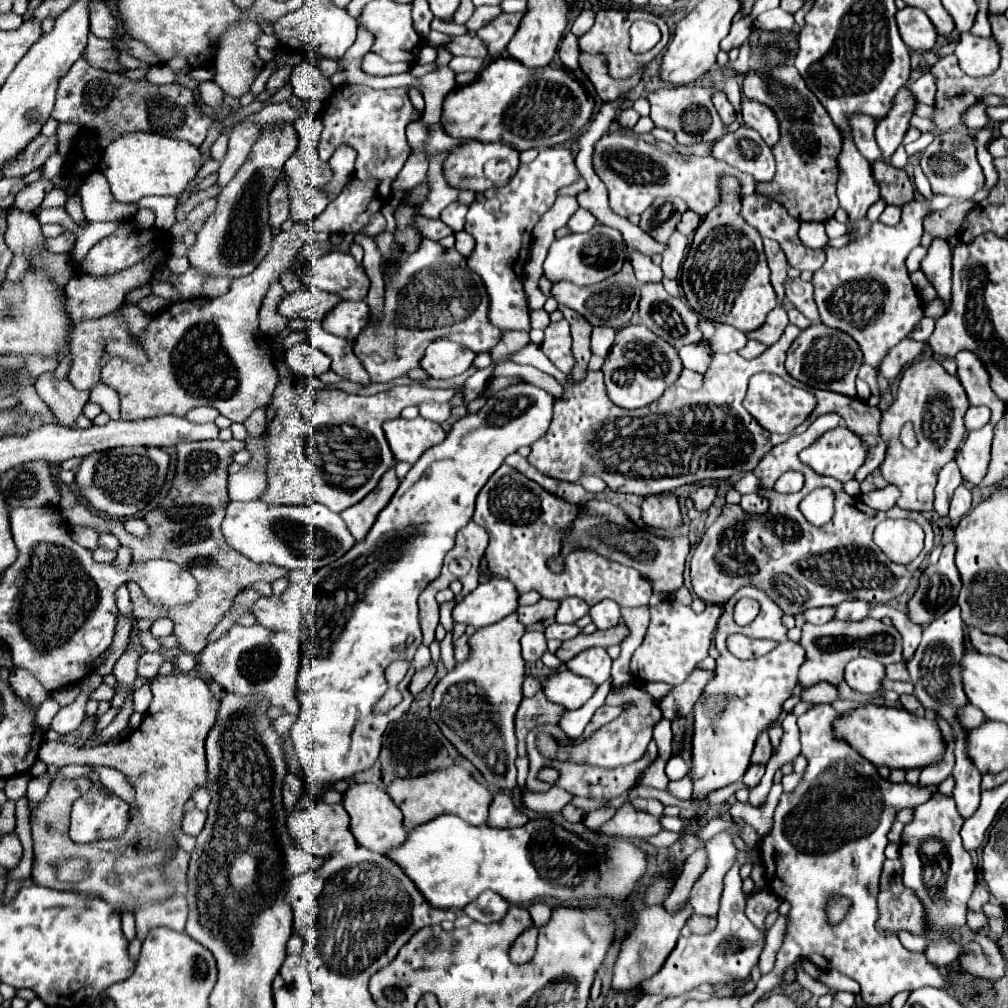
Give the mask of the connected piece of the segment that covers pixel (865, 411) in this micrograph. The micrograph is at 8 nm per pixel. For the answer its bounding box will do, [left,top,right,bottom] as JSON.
[794,389,886,483]

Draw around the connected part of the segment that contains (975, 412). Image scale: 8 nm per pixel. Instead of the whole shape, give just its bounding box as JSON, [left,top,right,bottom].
[964,407,990,431]

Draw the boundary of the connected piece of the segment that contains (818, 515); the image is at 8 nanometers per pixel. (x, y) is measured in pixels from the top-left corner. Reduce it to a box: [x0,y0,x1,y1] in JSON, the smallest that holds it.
[800,489,835,525]

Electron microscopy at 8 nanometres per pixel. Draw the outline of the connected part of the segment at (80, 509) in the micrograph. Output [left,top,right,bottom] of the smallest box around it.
[60,439,288,655]

